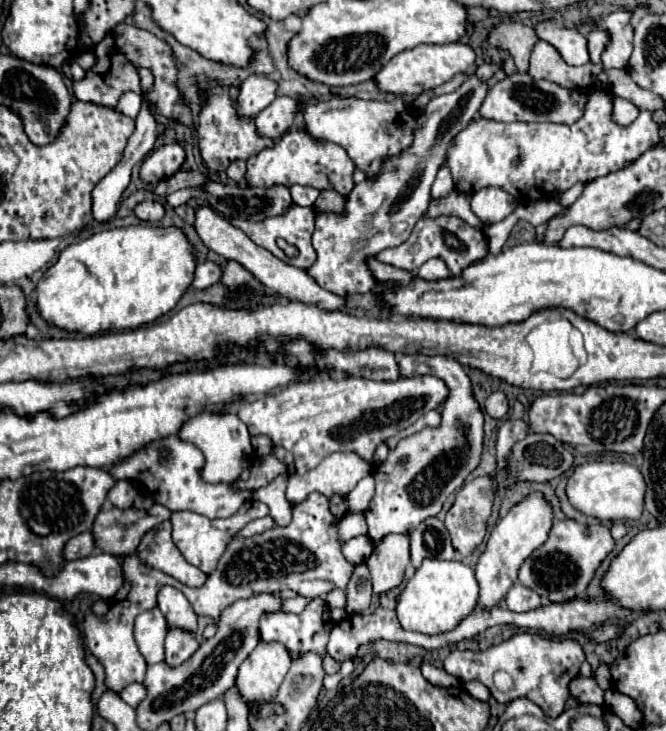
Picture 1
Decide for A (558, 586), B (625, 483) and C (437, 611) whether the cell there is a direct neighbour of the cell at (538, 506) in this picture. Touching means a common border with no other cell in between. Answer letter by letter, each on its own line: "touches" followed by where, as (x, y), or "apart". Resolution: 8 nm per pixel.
A: touches (547, 537)
B: apart
C: touches (478, 586)

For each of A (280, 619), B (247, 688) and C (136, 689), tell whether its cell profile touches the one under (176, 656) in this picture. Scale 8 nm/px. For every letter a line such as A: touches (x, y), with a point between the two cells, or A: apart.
A: apart
B: apart
C: apart

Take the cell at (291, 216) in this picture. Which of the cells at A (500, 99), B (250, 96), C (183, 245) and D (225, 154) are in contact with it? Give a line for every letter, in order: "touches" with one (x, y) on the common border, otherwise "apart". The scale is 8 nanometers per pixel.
A: apart
B: apart
C: apart
D: apart

